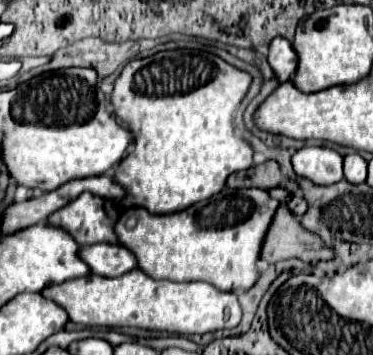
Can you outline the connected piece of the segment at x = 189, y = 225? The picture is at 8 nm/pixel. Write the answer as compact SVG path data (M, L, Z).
M223 188L205 202L183 212L151 214L145 208L127 208L117 222L119 240L137 256L139 268L157 280L211 282L223 290L249 290L259 278L261 250L273 224L279 200L261 188Z

